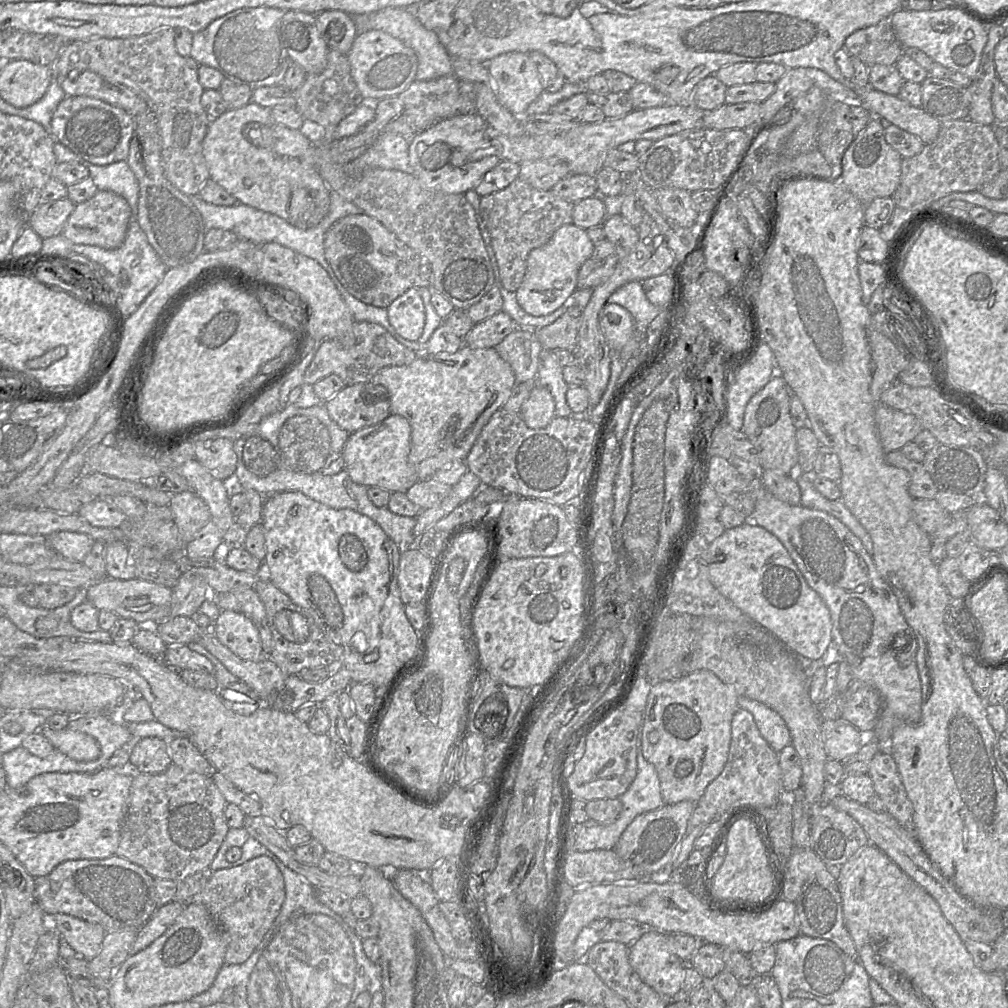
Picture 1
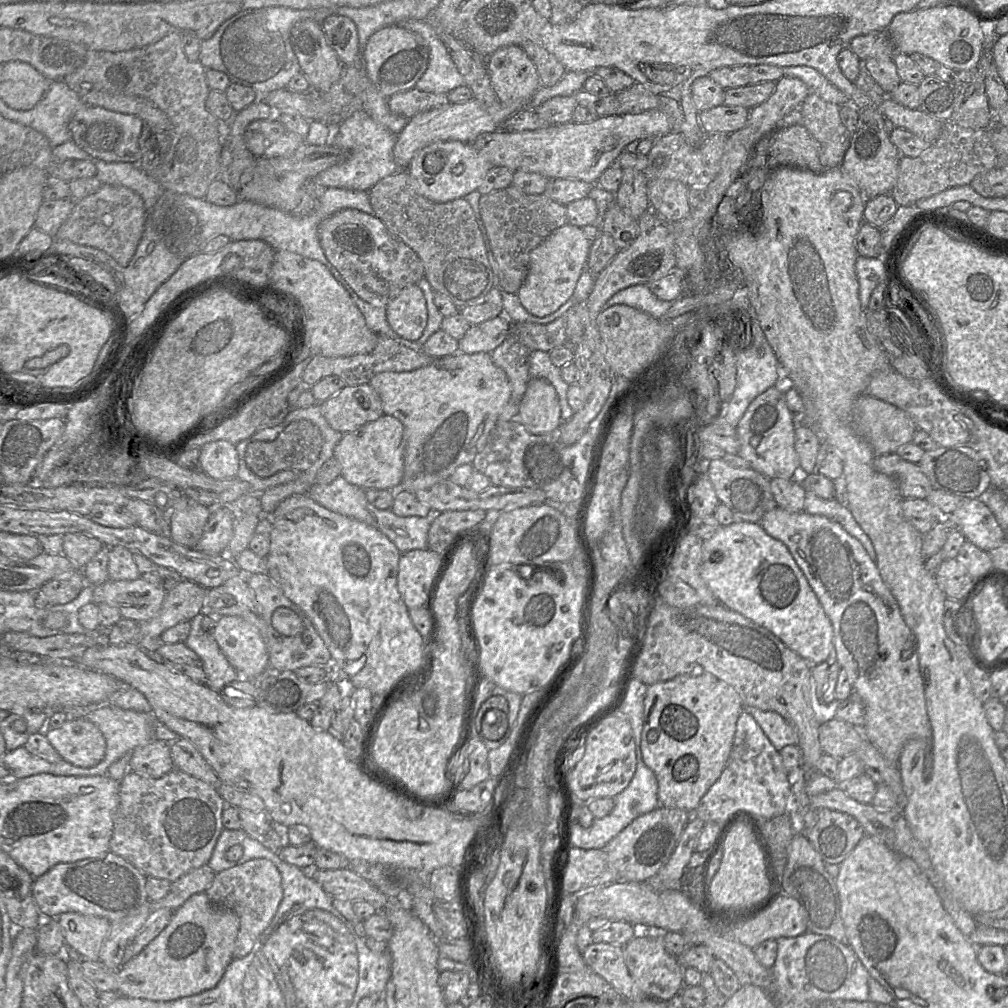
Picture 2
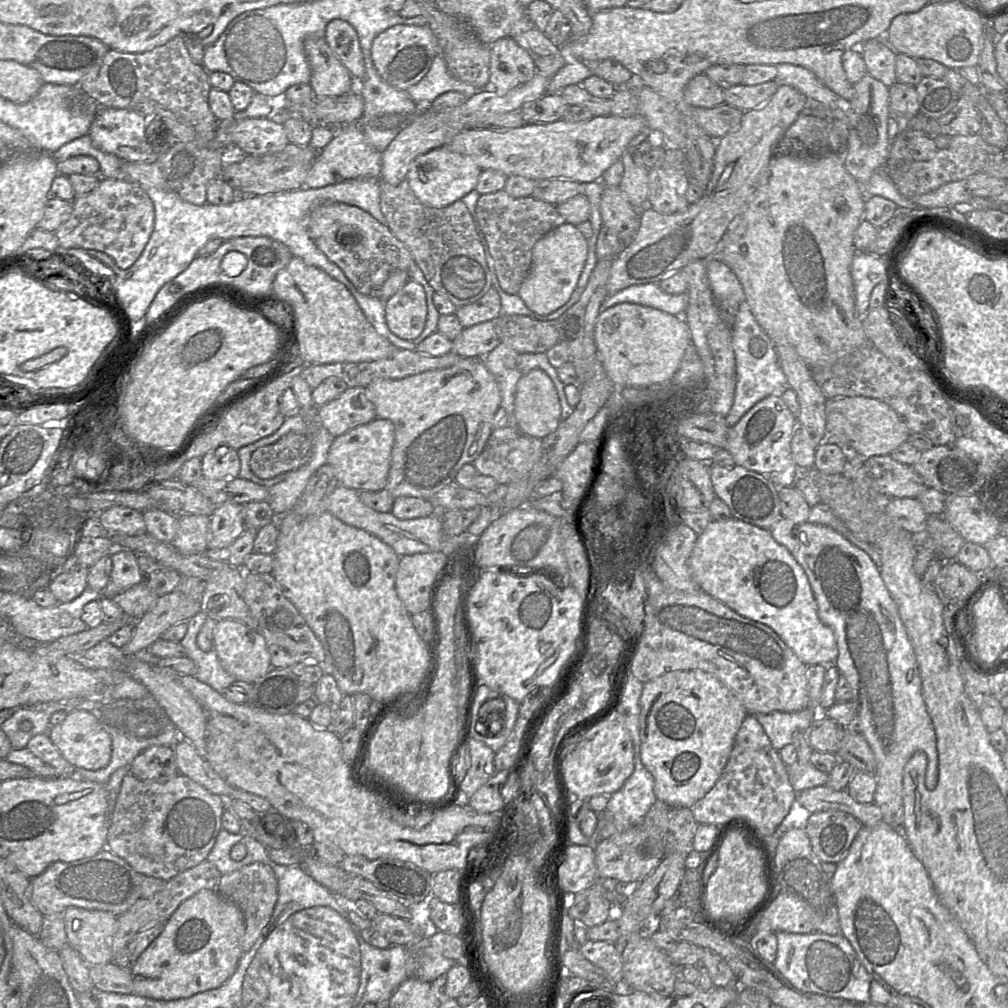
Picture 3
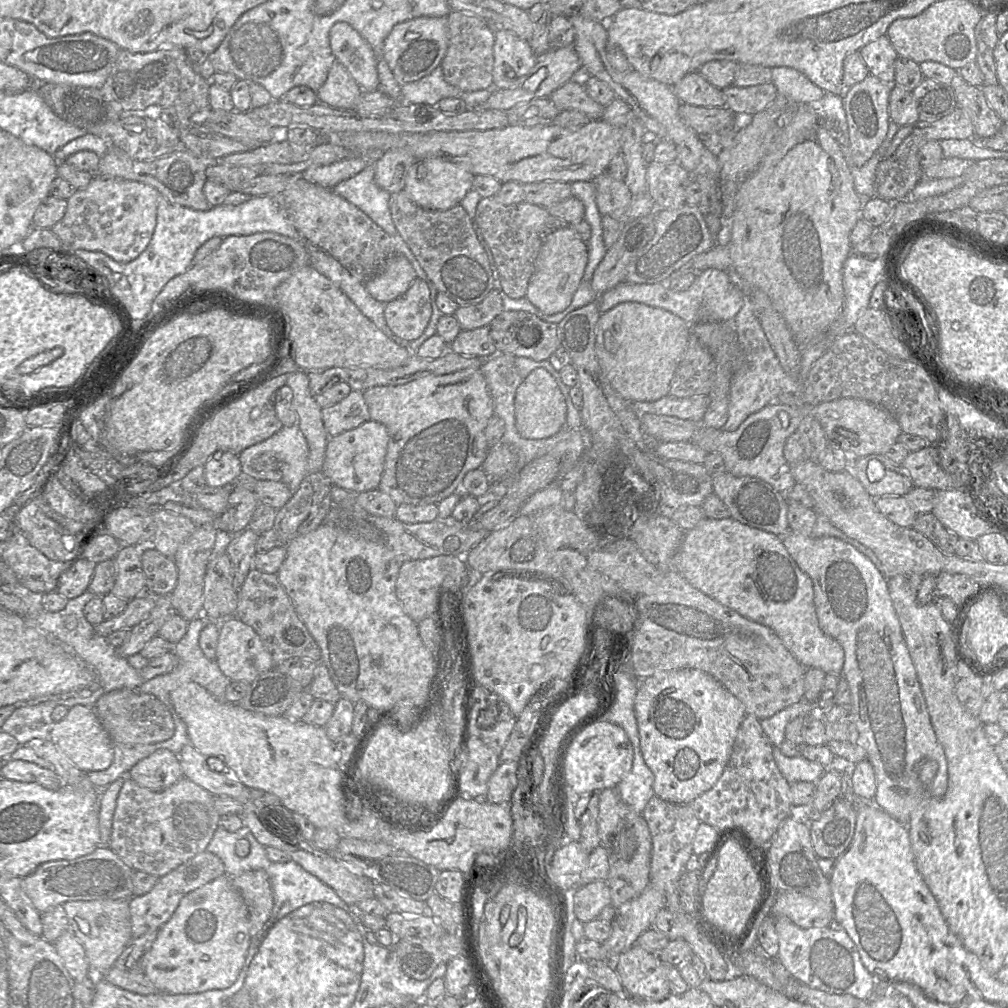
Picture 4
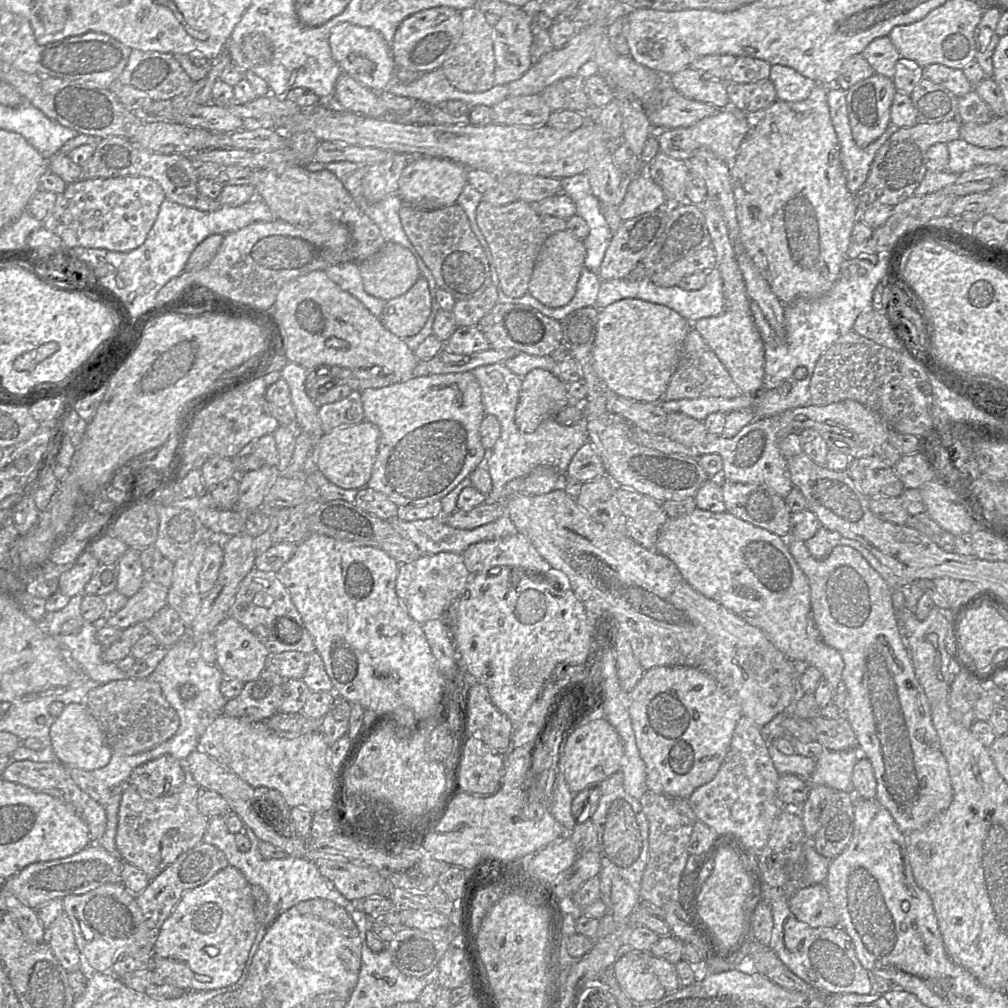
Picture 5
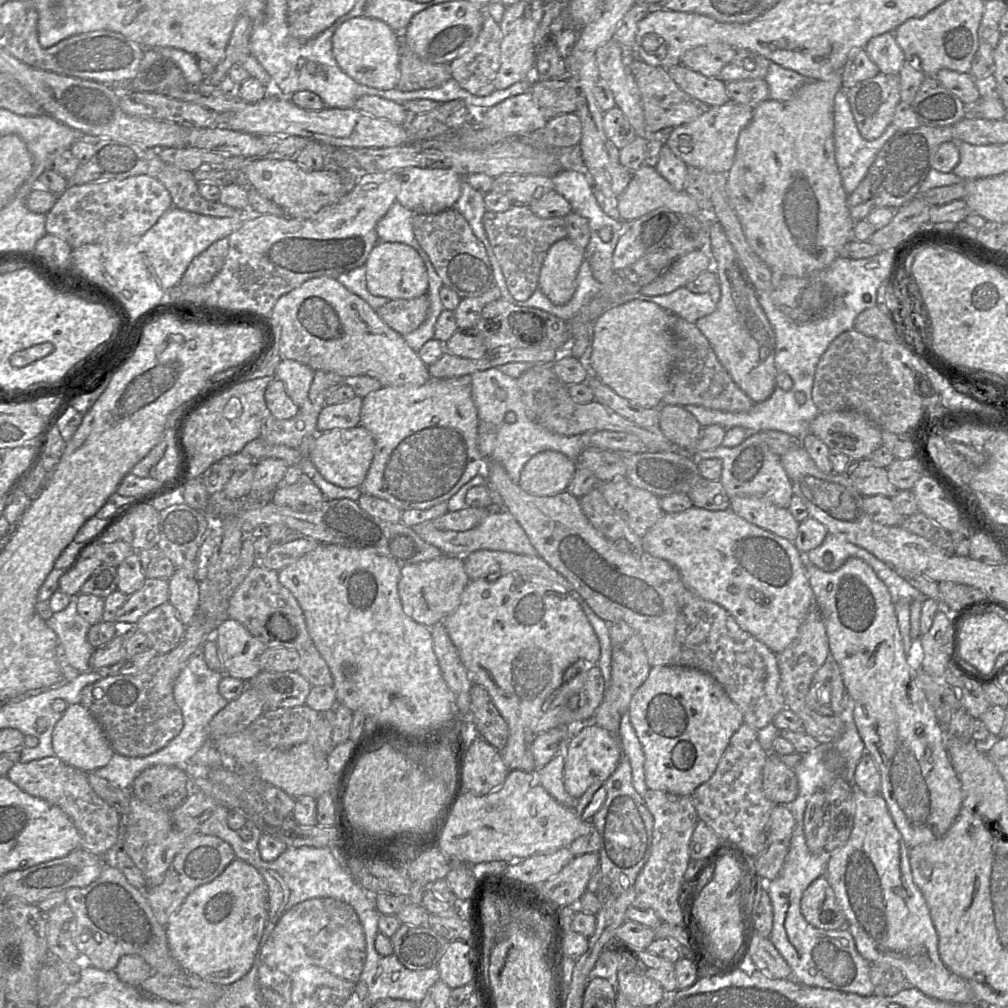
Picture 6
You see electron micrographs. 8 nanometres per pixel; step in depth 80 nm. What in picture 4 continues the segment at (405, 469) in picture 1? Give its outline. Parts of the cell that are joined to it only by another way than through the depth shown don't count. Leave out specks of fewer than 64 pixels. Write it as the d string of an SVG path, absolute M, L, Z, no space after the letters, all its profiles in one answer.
M368 420L352 430L330 437L325 449L322 472L333 485L359 494L378 489L384 470L389 435L380 422Z

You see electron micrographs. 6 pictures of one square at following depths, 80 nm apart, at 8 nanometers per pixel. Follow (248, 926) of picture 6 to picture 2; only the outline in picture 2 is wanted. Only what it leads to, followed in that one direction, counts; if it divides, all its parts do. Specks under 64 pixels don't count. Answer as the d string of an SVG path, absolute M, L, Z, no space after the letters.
M205 892L192 895L174 912L168 926L140 954L117 970L116 993L128 998L172 1001L214 988L234 959L239 926L239 917L233 911L214 904Z

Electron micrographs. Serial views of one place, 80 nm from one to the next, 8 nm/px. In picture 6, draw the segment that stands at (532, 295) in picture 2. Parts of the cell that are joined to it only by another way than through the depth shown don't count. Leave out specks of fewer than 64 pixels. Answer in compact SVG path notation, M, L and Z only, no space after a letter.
M567 237L554 243L541 266L538 288L555 305L571 300L585 252Z

